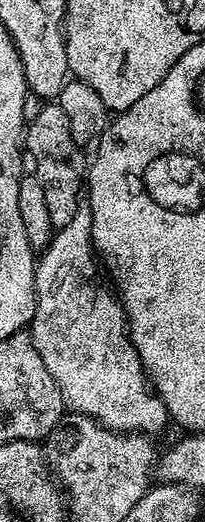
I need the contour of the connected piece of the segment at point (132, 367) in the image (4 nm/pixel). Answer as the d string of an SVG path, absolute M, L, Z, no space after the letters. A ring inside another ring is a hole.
M88 206L78 207L75 217L68 225L56 228L53 239L40 252L33 272L35 273L35 313L31 334L47 373L55 381L62 401L70 412L91 417L101 426L112 431L140 433L150 437L170 426L169 410L163 405L160 395L153 390L135 345L129 340L129 324L125 321L125 310L121 301L108 286L101 284L102 272L93 249L91 237L91 213Z

